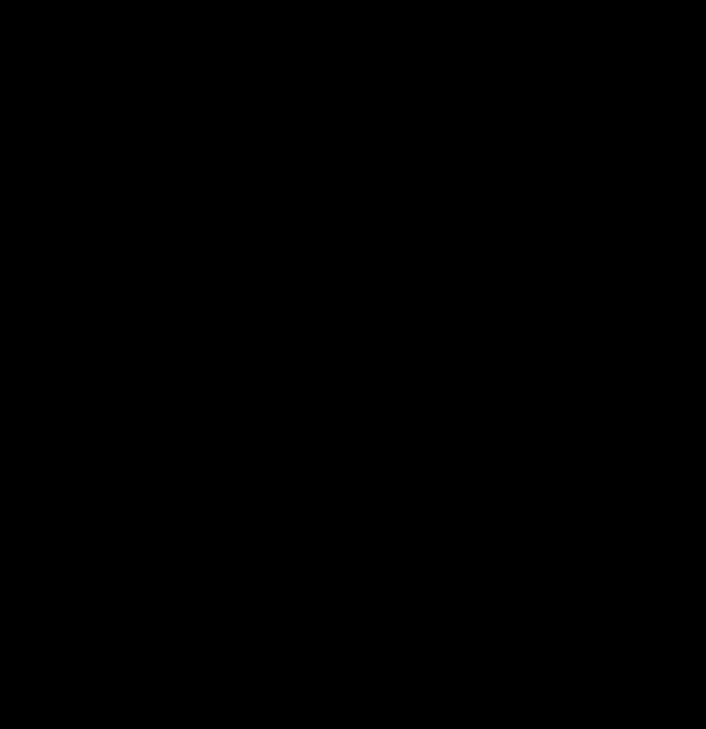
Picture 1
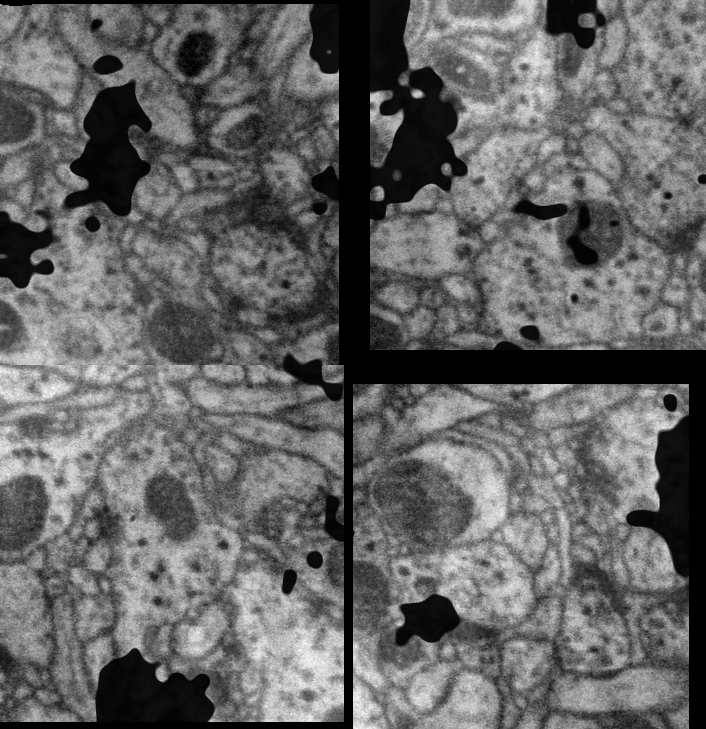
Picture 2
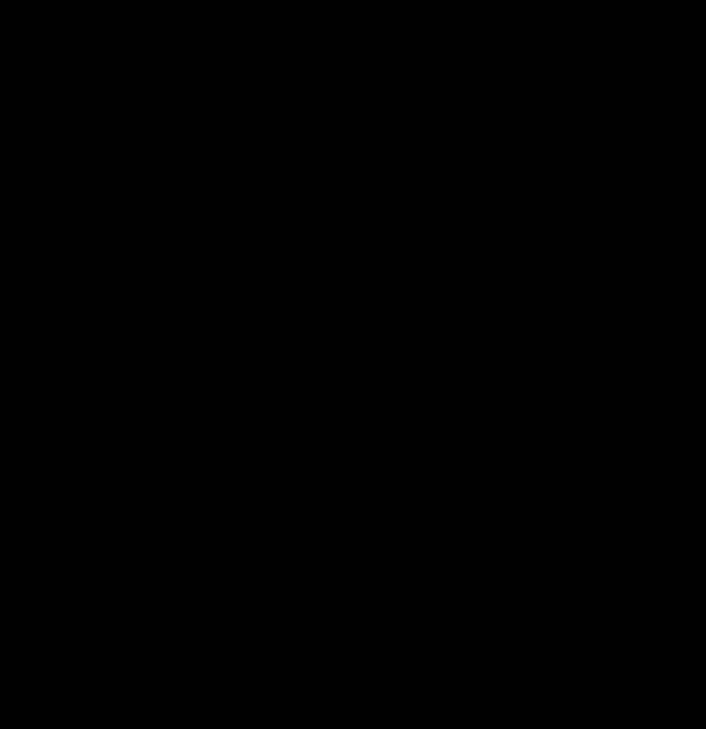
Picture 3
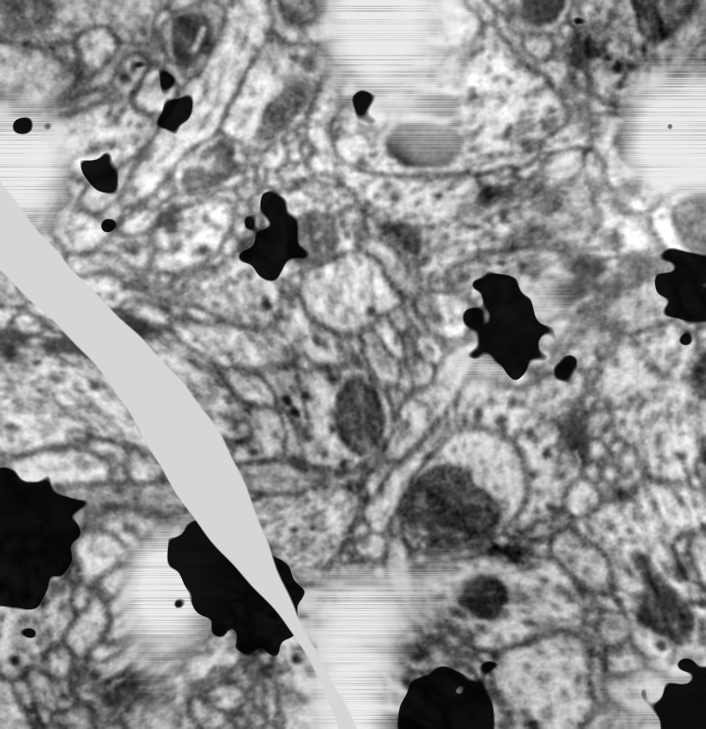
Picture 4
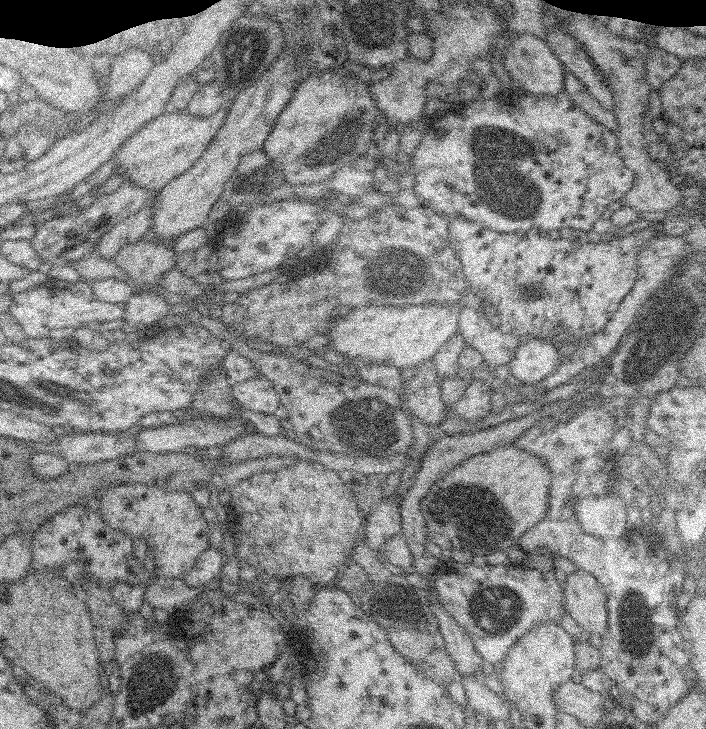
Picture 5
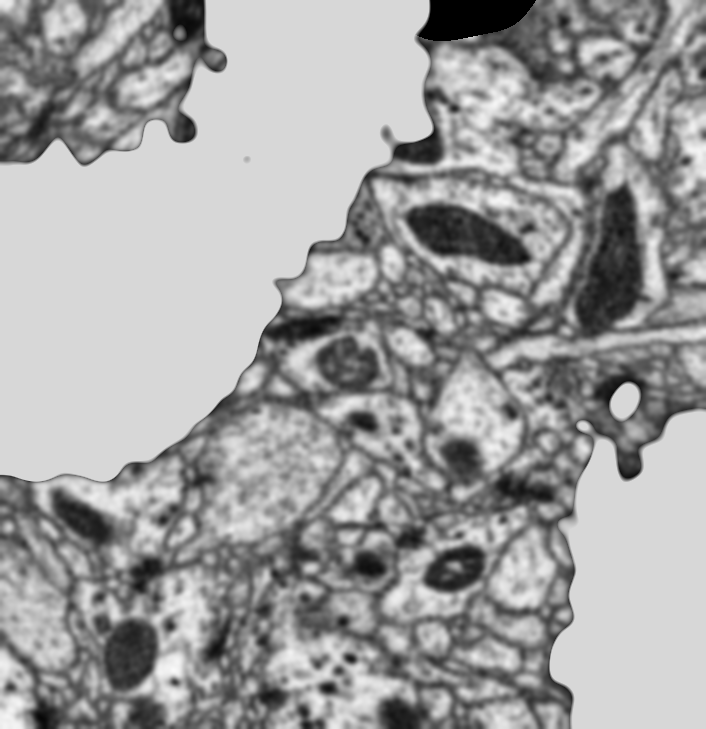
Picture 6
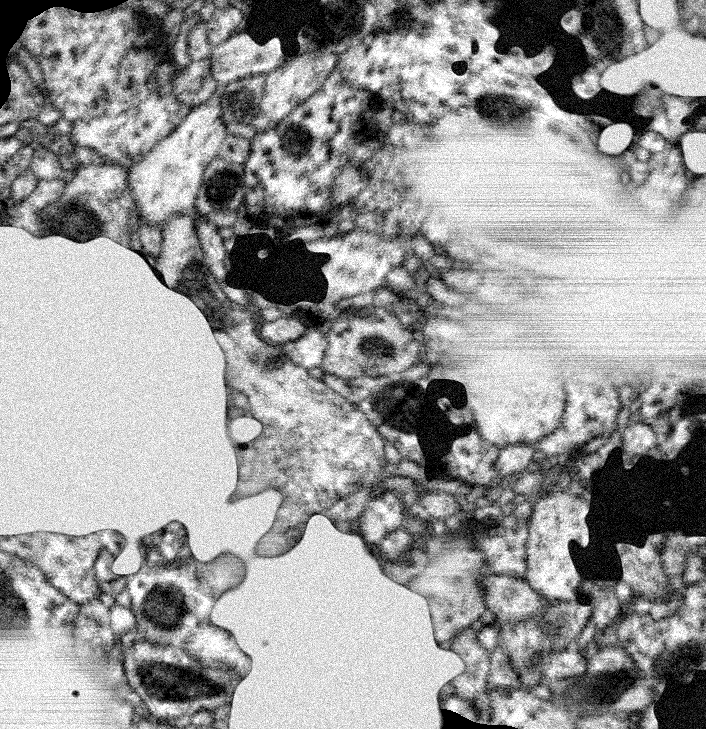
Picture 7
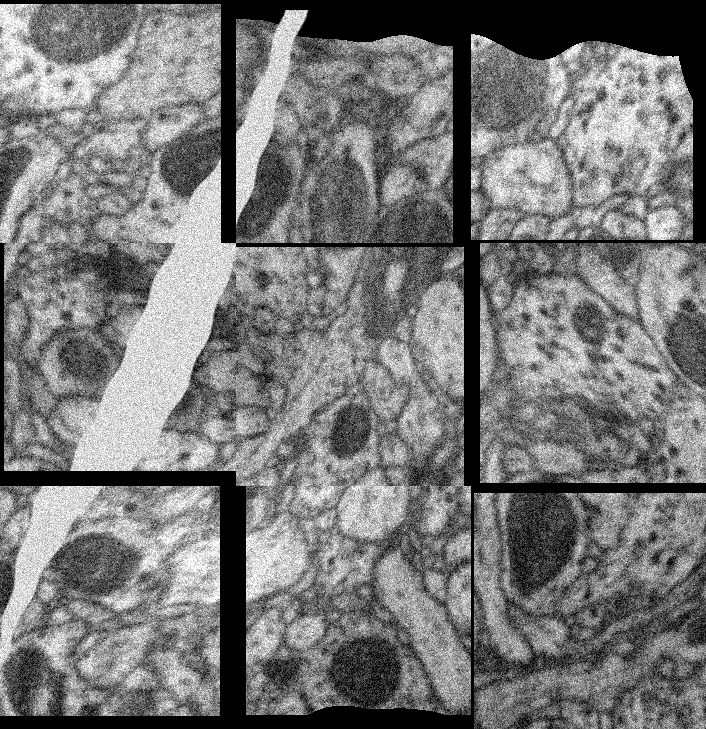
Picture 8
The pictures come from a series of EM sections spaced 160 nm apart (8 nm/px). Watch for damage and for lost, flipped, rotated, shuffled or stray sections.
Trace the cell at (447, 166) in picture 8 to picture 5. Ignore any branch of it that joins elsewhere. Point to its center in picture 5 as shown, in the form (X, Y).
(144, 310)

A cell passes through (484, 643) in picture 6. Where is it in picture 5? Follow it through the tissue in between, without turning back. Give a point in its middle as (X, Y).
(482, 700)

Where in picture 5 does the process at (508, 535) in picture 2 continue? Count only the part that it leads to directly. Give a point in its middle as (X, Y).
(584, 599)

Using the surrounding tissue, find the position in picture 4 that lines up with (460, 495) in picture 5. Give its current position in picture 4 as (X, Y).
(439, 484)

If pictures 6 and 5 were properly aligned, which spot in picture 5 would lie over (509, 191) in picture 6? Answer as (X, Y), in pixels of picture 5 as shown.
(586, 248)

